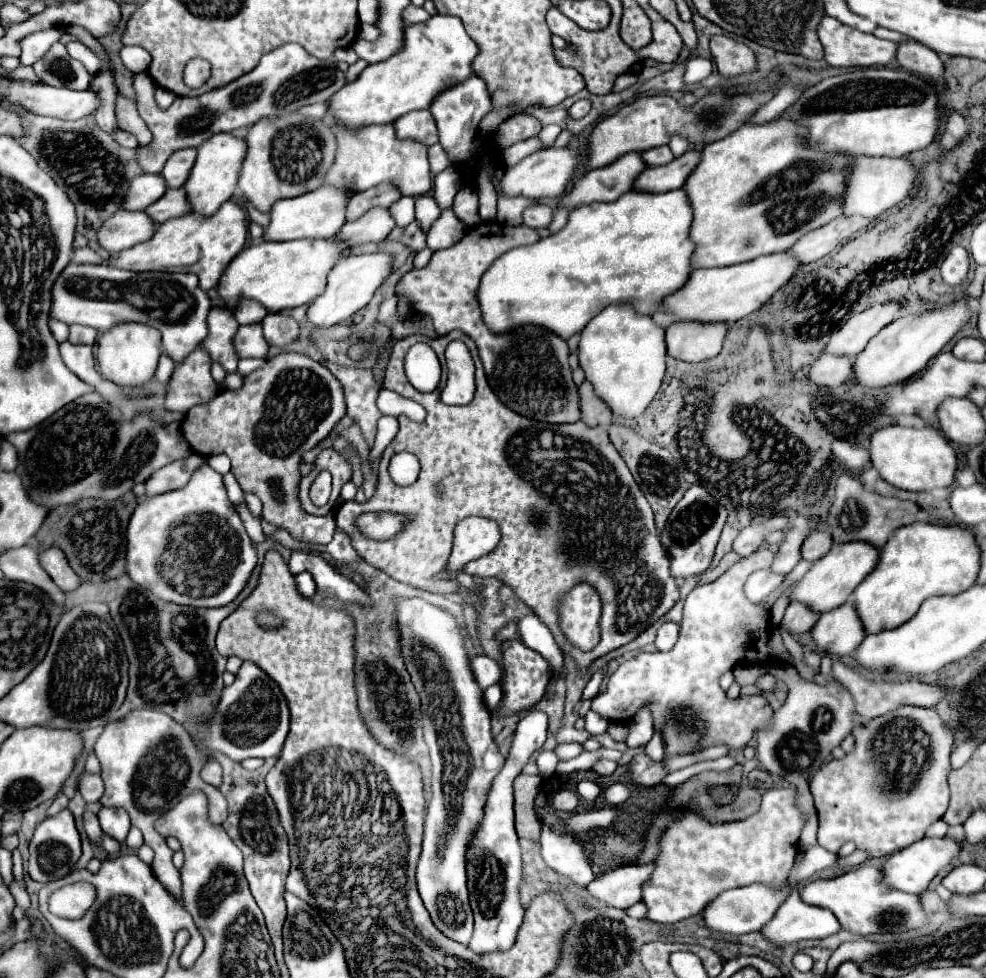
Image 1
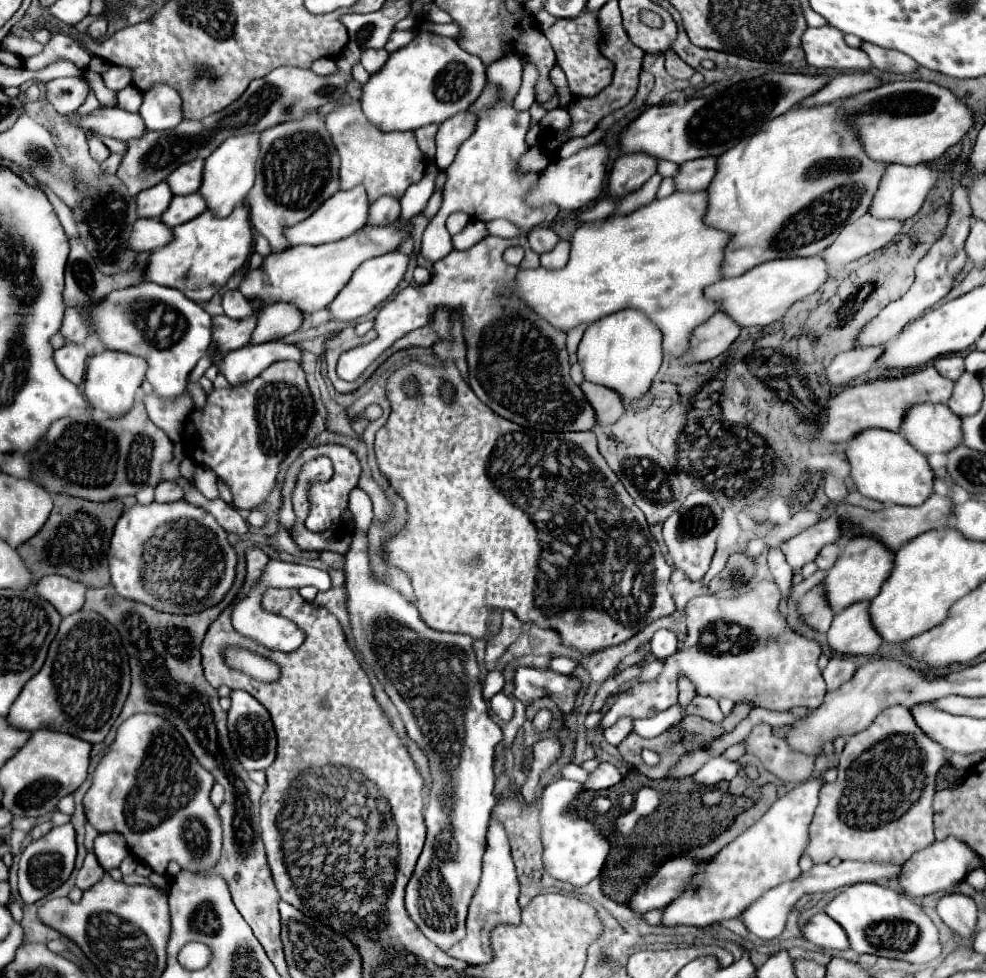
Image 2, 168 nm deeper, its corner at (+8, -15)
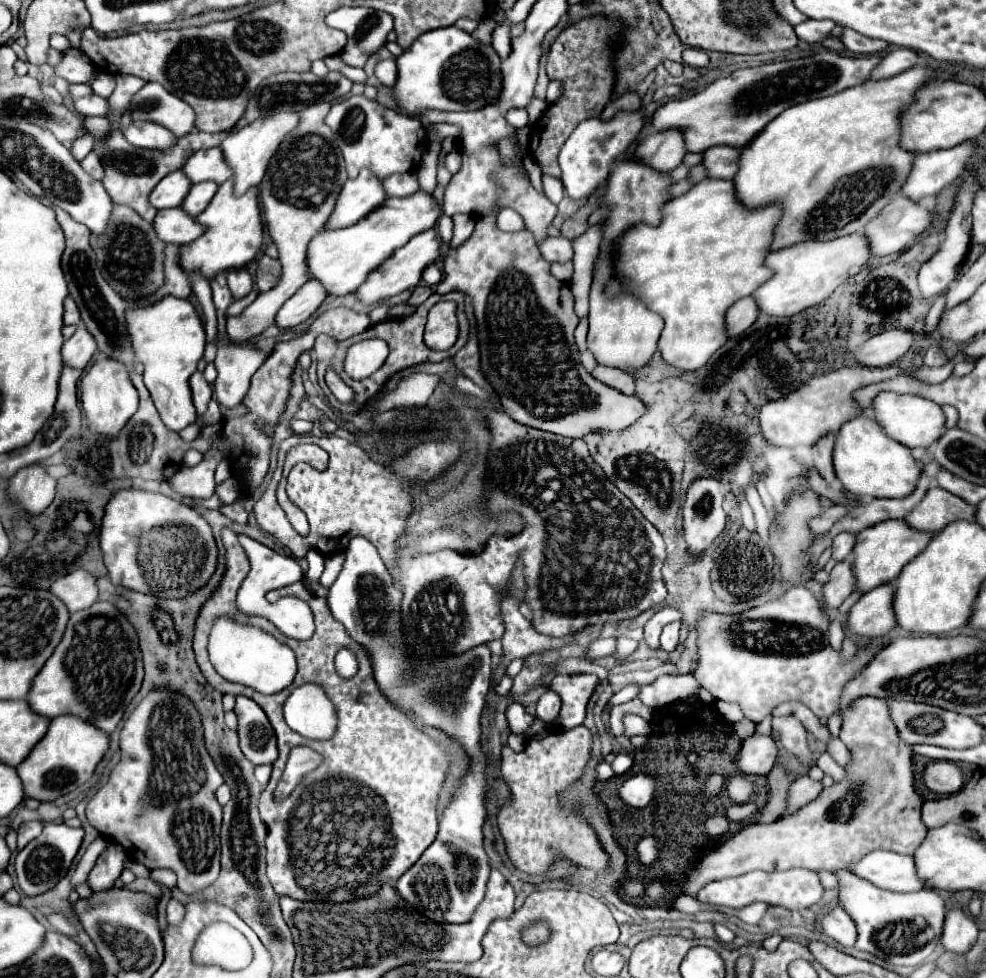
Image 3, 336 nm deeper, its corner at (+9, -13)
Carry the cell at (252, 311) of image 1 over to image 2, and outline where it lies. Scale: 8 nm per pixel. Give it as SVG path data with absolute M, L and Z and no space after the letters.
M229 291L223 295L223 309L225 309L225 315L231 317L231 319L247 319L249 315L255 313L253 305L239 293L239 291Z

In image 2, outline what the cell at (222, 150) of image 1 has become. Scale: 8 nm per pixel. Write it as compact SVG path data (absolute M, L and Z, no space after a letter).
M259 133L235 135L225 139L221 147L217 147L207 159L203 167L203 181L199 193L203 195L207 209L217 217L227 217L239 203L243 203L245 195L253 187L255 181L255 159L259 155Z

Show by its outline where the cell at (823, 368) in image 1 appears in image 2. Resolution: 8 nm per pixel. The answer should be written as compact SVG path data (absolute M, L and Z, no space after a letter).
M883 345L881 347L857 347L851 351L845 351L829 363L829 367L825 369L825 379L833 387L849 385L851 381L855 381L857 377L861 377L875 365L881 351L883 351Z

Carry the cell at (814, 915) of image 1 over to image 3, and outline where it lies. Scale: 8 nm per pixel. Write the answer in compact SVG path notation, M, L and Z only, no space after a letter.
M840 905L830 909L822 917L822 931L844 947L852 947L856 941L856 923L852 921L852 917L848 917L848 913L844 913Z

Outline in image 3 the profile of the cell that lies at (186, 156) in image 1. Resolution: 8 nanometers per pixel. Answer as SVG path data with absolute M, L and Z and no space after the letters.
M220 147L194 153L192 159L188 159L188 163L182 167L182 171L192 179L192 183L200 181L224 183L226 179L232 177L232 169L228 169L228 163L224 161Z

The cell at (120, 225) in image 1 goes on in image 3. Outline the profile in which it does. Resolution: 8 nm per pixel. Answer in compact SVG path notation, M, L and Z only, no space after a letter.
M180 207L160 209L154 219L154 229L164 243L176 245L188 245L204 233L204 225L200 225L196 217L184 213Z

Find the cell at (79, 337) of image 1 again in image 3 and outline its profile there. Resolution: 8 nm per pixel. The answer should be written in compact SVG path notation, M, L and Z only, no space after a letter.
M66 297L66 301L64 301L64 325L72 325L72 323L80 323L80 313L78 313L78 307L72 301L72 297Z

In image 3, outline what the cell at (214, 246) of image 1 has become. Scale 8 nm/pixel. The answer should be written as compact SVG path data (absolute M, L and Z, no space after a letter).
M232 179L220 185L218 193L214 195L206 211L196 217L206 227L206 233L198 237L194 243L182 247L180 265L188 275L200 271L208 279L214 279L218 273L240 269L256 257L264 239L264 225L258 207L258 191L260 191L258 187L248 189L248 193L236 197L232 193Z

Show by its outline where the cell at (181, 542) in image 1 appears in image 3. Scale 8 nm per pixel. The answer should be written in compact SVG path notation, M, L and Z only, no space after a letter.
M120 489L112 493L102 517L100 549L114 585L122 585L126 589L150 595L166 595L170 599L186 597L188 593L200 589L214 573L218 555L212 529L202 515L198 515L192 507L174 501L162 493L150 493L140 489Z

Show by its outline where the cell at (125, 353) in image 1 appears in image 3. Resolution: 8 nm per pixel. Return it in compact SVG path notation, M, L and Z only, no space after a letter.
M114 359L96 361L88 369L88 373L80 379L80 397L90 429L94 433L108 435L108 437L116 437L116 433L120 433L120 429L128 423L128 419L138 409L138 391L132 385L126 367Z

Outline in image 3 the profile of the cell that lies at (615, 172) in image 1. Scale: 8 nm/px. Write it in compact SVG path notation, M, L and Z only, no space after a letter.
M680 129L656 131L642 145L638 145L634 157L658 171L672 171L686 157L684 135L680 133Z

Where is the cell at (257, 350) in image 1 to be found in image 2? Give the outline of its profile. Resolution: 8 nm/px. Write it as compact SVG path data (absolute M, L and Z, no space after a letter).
M275 303L261 307L257 313L257 327L253 329L249 345L259 345L271 339L287 337L295 333L303 321L303 313L287 303Z

